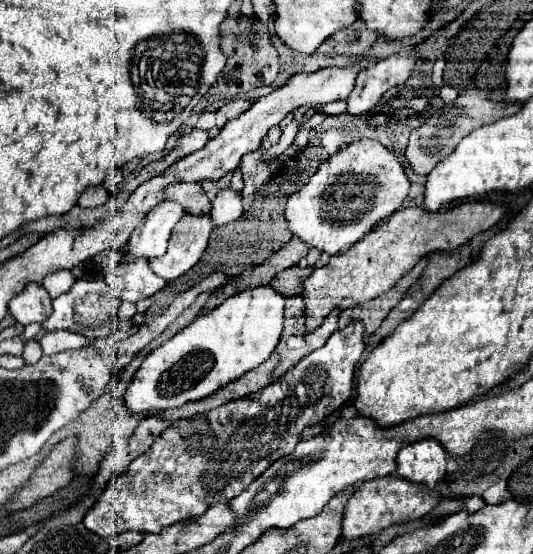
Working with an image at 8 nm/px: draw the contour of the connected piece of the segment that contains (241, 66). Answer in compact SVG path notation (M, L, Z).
M247 16L225 18L219 34L221 34L221 50L223 50L227 62L217 82L211 86L203 98L203 102L198 102L194 107L194 111L198 114L204 112L213 102L241 98L242 94L257 86L273 84L273 80L279 72L279 58L277 58L277 50L271 44L271 38L269 38L269 26L263 24L261 20L247 18Z

